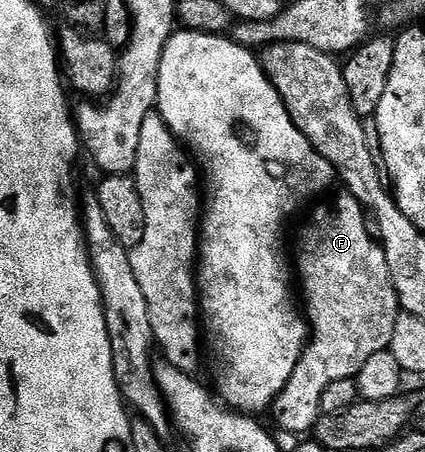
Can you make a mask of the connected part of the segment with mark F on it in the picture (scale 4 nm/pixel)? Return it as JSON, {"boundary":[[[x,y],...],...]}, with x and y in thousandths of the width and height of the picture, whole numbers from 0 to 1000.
{"boundary":[[[802,423],[776,462],[755,462],[739,476],[736,491],[720,502],[718,518],[708,524],[708,571],[694,577],[694,595],[696,602],[699,595],[708,602],[704,639],[706,646],[708,639],[718,646],[713,692],[732,743],[718,774],[708,779],[704,803],[694,803],[694,821],[685,821],[685,838],[675,838],[675,856],[666,856],[661,872],[640,892],[638,916],[652,929],[654,951],[701,962],[734,954],[755,925],[760,865],[769,865],[779,847],[798,847],[798,838],[838,836],[854,803],[864,803],[873,785],[908,779],[920,759],[920,741],[929,741],[929,715],[948,686],[920,626],[906,551],[873,513],[871,491],[868,498],[859,491],[859,478],[859,456],[819,423]]]}

